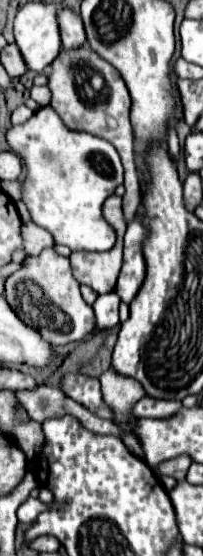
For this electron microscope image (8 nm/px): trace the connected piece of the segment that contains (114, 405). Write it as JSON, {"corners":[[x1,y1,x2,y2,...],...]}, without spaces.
{"corners":[[113,369,105,371,101,377,101,391,105,395,105,403,115,411,115,423,123,429,123,443,129,447,129,451,137,457,143,457,143,449,137,441,137,437,133,435,133,427,135,421,129,415,129,409,141,399,145,397,145,389,141,387,141,383,133,377,123,377,119,373,115,373]]}

